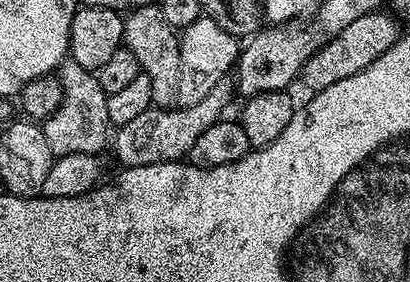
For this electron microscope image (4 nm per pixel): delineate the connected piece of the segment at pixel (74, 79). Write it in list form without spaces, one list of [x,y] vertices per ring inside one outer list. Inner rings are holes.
[[[65,59],[60,65],[58,76],[62,87],[62,103],[58,103],[58,111],[54,111],[54,115],[50,115],[42,123],[53,158],[103,154],[103,149],[110,145],[110,122],[106,111],[108,94],[102,91],[93,70],[81,67],[71,59]]]

